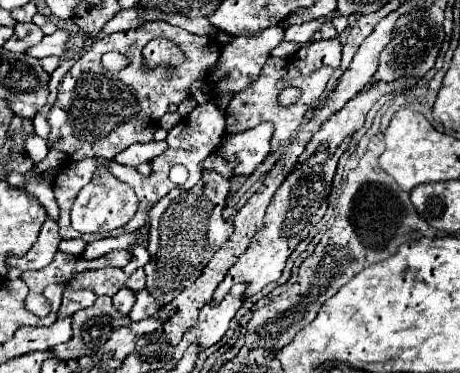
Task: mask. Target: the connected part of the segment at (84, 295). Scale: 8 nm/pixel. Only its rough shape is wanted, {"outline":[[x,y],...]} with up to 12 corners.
{"outline":[[65,284],[59,318],[95,304],[89,290],[71,290]]}

